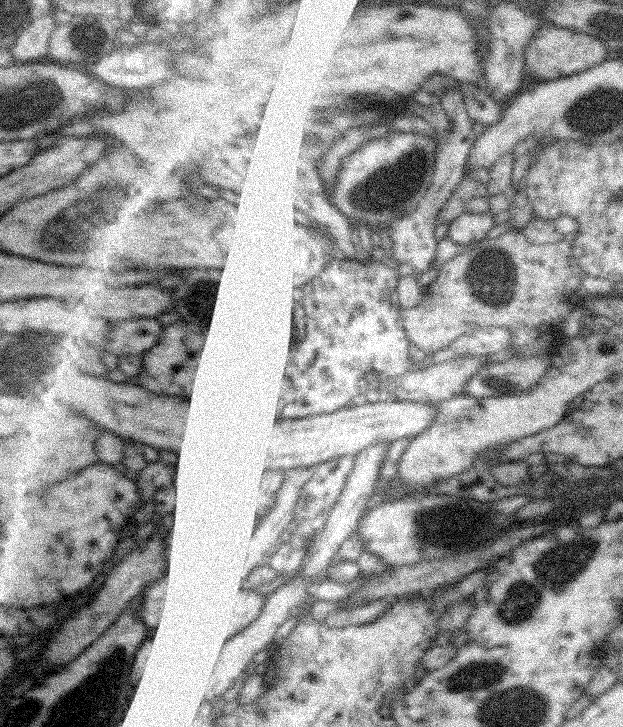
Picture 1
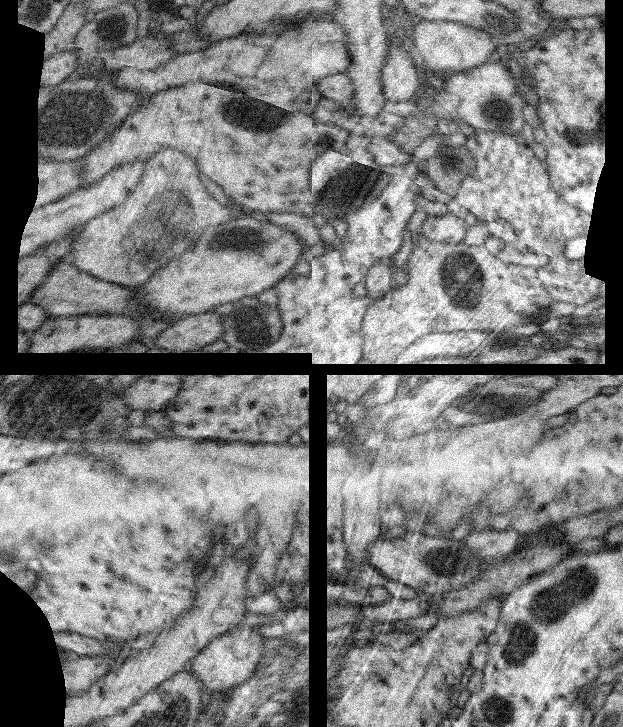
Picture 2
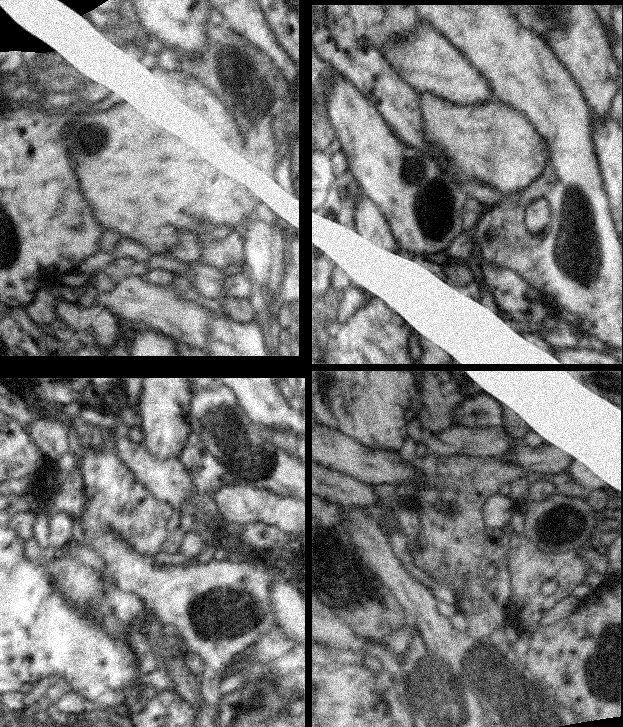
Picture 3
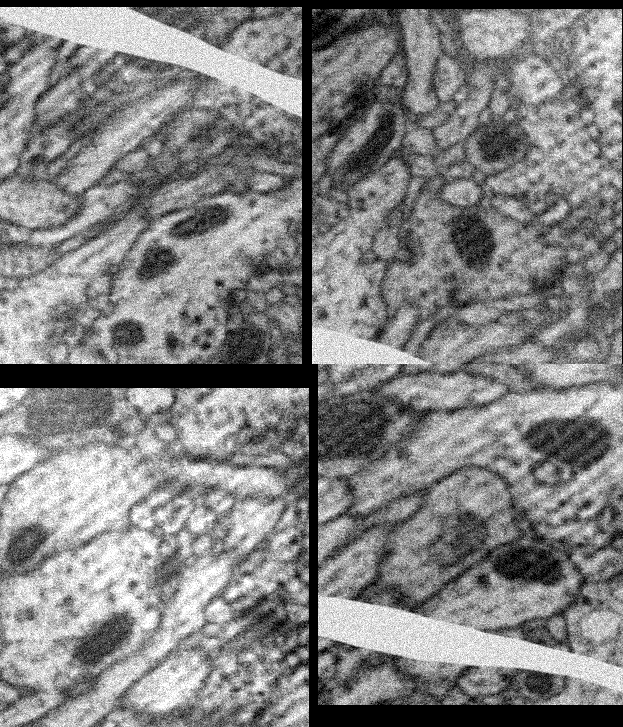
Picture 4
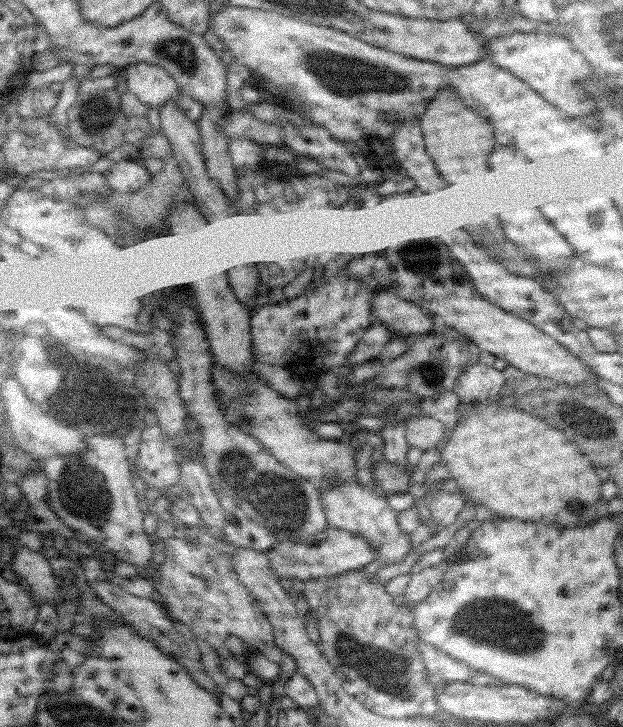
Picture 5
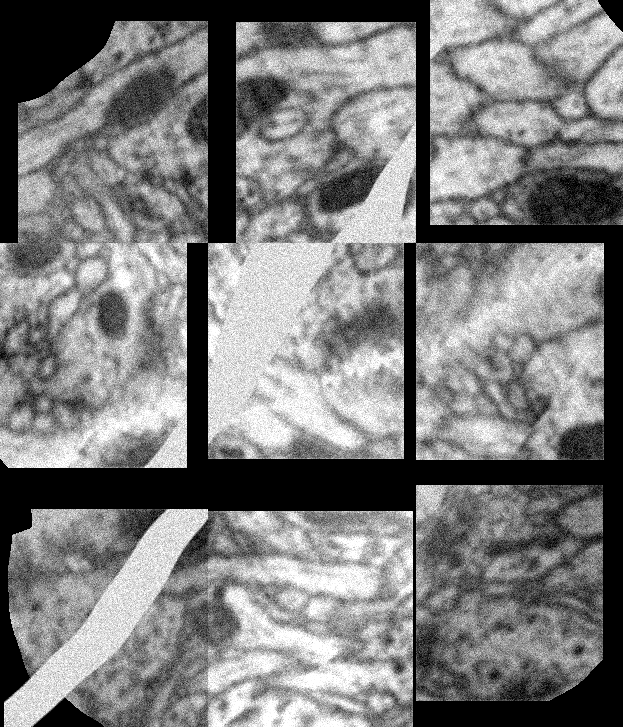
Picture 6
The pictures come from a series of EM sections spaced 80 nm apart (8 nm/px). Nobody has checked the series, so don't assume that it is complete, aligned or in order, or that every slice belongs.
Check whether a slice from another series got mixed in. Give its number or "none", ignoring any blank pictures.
none

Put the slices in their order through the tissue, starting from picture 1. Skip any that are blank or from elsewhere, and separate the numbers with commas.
1, 2, 4, 6, 3, 5

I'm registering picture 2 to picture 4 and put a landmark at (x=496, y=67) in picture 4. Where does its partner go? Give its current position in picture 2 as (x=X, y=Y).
(x=450, y=79)

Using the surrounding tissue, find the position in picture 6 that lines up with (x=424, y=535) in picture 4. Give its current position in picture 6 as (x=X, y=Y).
(x=448, y=88)

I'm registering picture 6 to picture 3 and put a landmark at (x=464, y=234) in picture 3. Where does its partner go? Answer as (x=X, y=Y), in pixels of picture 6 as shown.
(x=315, y=182)

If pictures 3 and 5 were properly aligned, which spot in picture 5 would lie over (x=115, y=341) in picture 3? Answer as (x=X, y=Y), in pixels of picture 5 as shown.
(x=352, y=579)

